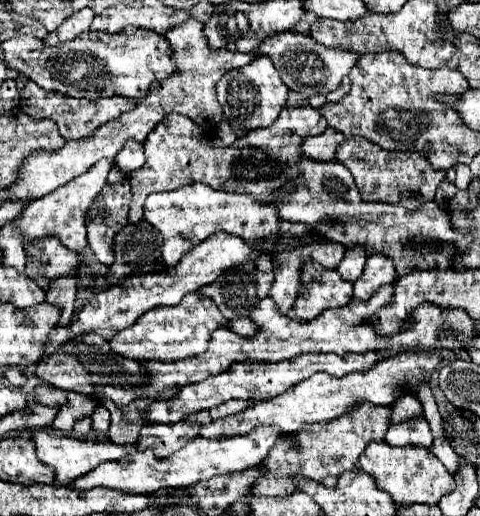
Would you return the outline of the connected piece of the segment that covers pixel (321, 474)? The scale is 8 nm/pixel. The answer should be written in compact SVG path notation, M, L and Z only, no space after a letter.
M362 404L354 408L354 412L346 412L346 416L338 416L338 420L332 420L330 424L310 424L302 432L292 434L294 448L288 440L278 440L278 444L268 452L268 456L260 462L260 466L266 470L256 478L256 482L250 488L250 494L254 496L290 496L298 492L298 486L294 484L296 476L302 476L306 480L314 480L318 484L324 484L328 488L336 486L338 476L346 470L358 470L358 458L366 450L366 446L374 440L384 440L386 430L390 428L390 408L374 408L372 404Z

